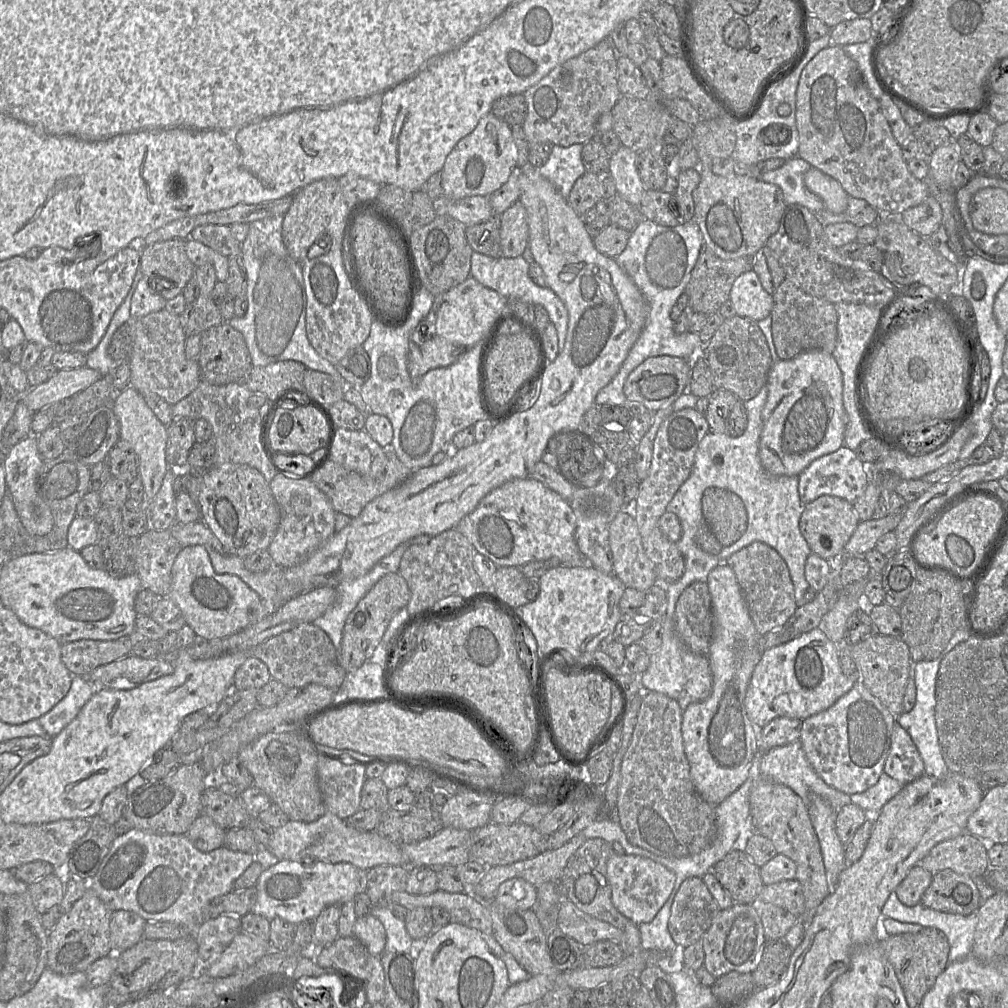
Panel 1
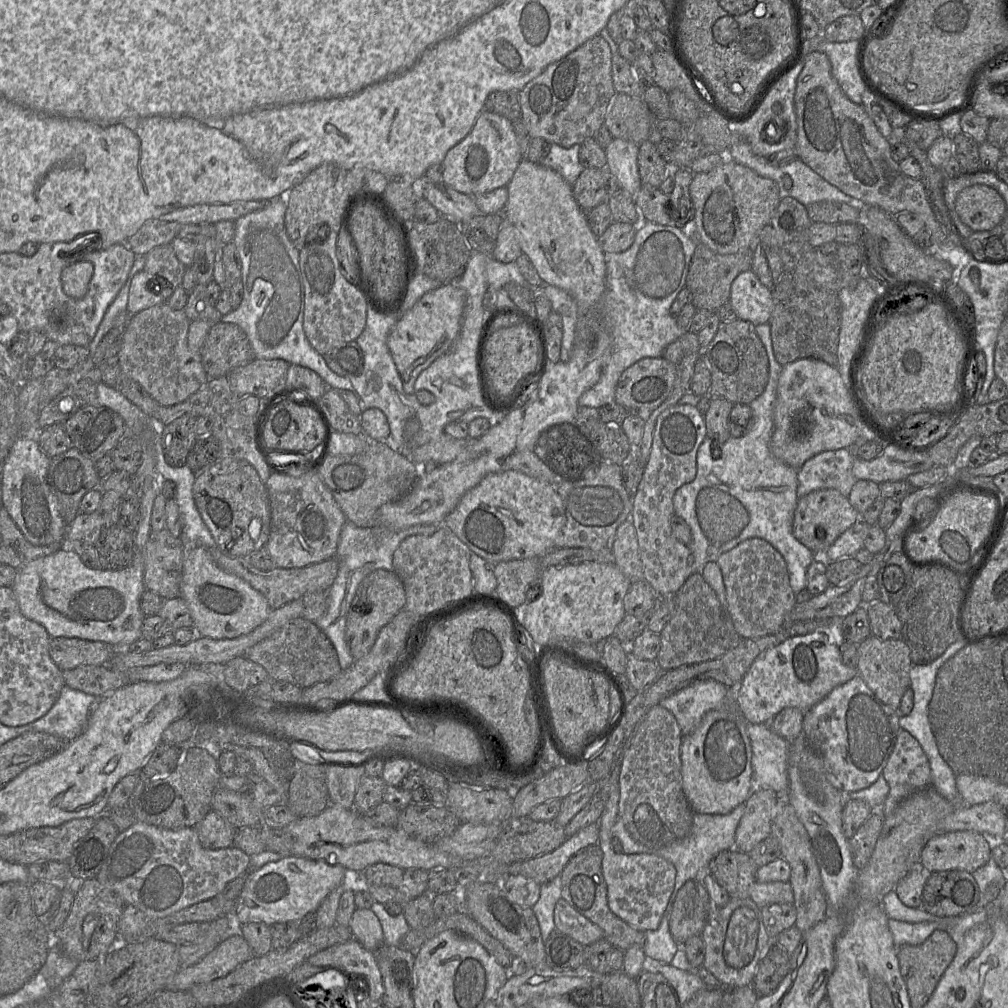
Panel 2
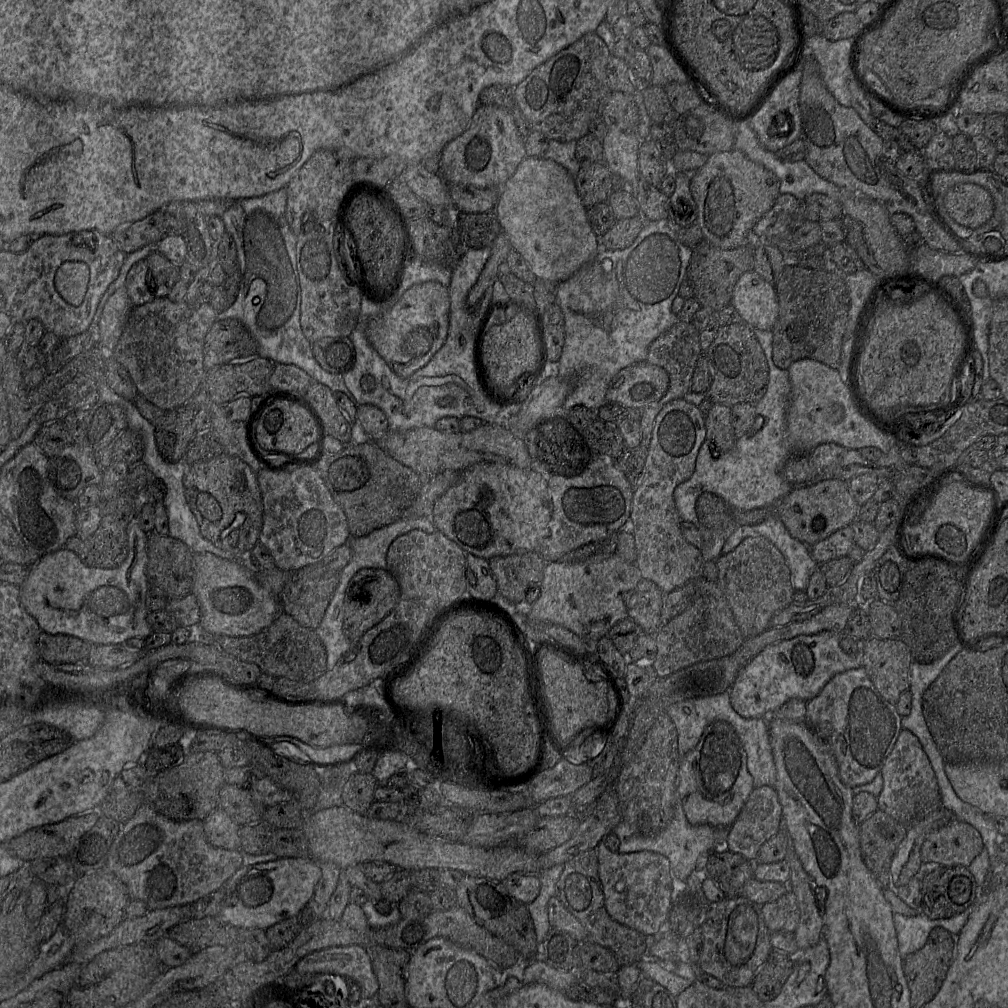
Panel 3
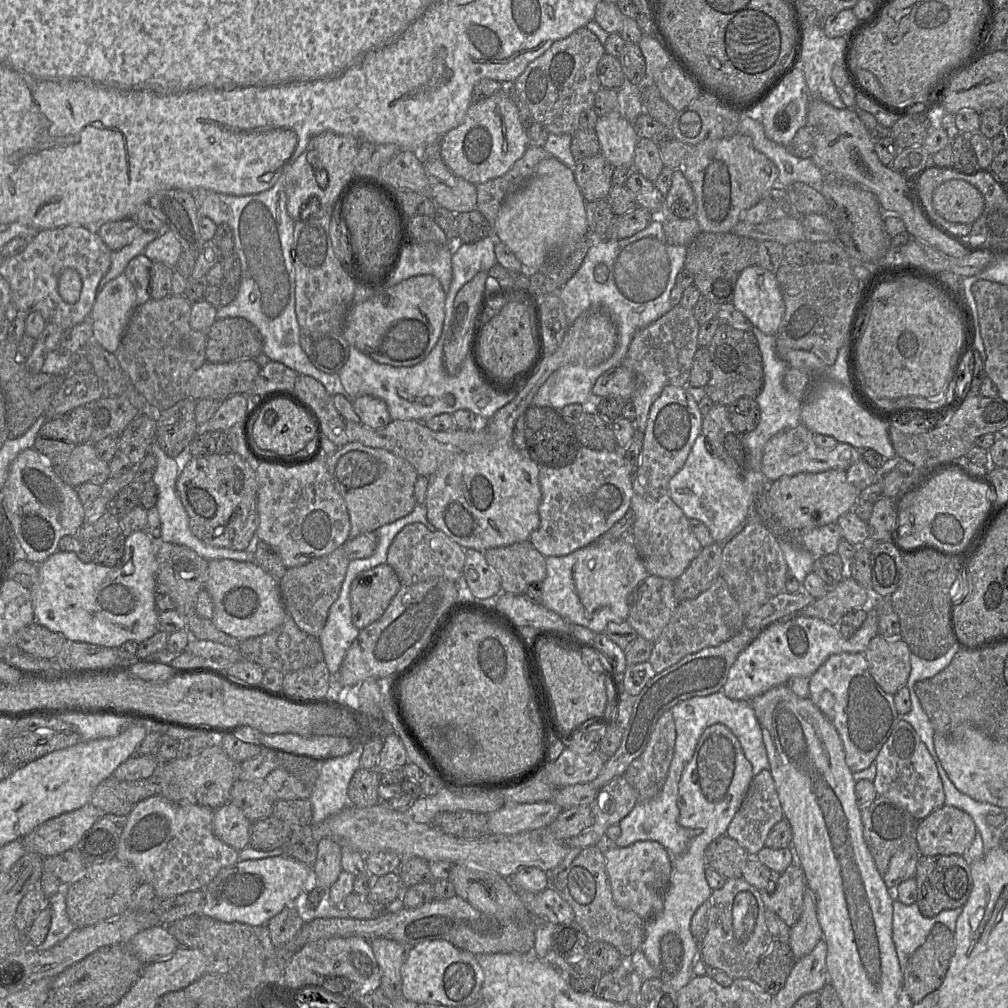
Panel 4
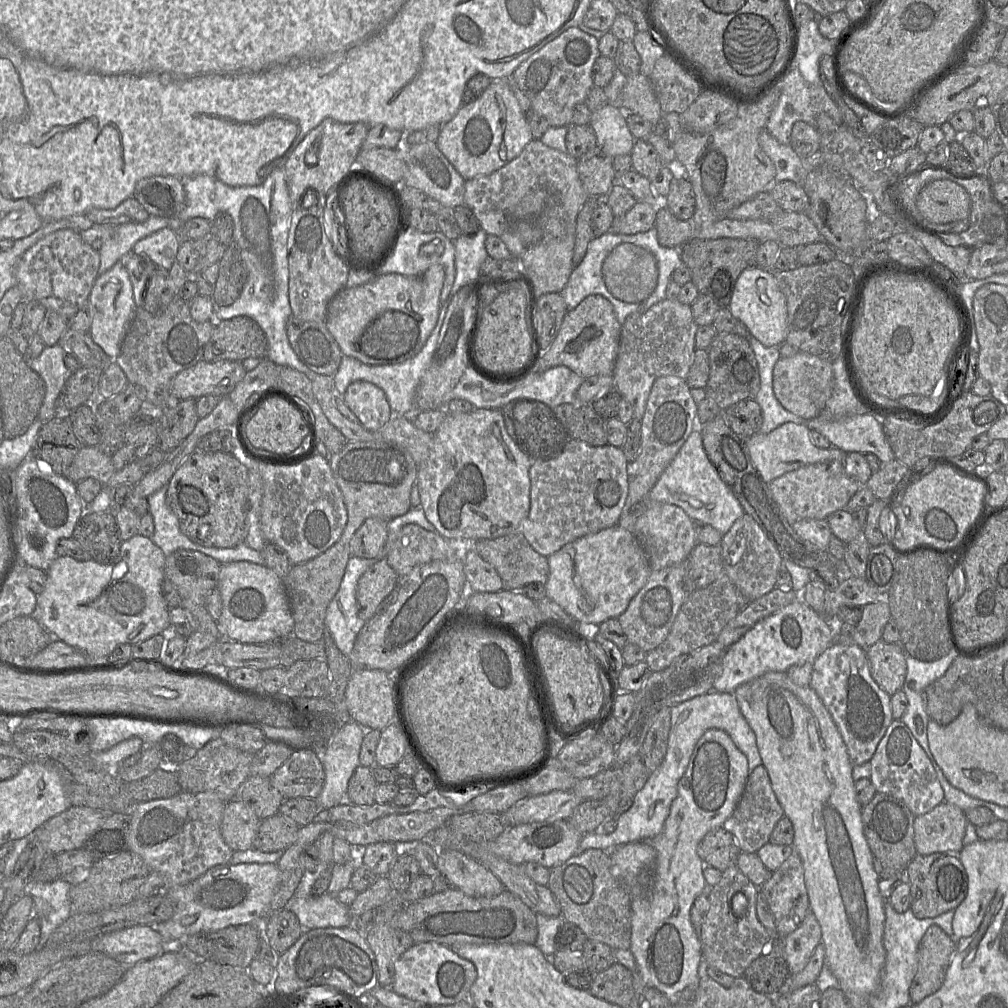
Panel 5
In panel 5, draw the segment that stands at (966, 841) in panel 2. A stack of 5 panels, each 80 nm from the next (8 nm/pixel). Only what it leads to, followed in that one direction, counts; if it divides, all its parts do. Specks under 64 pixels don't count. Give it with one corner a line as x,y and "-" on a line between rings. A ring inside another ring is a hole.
942,802
931,811
915,816
914,844
917,855
932,853
959,853
964,846
968,820
963,810
955,805

